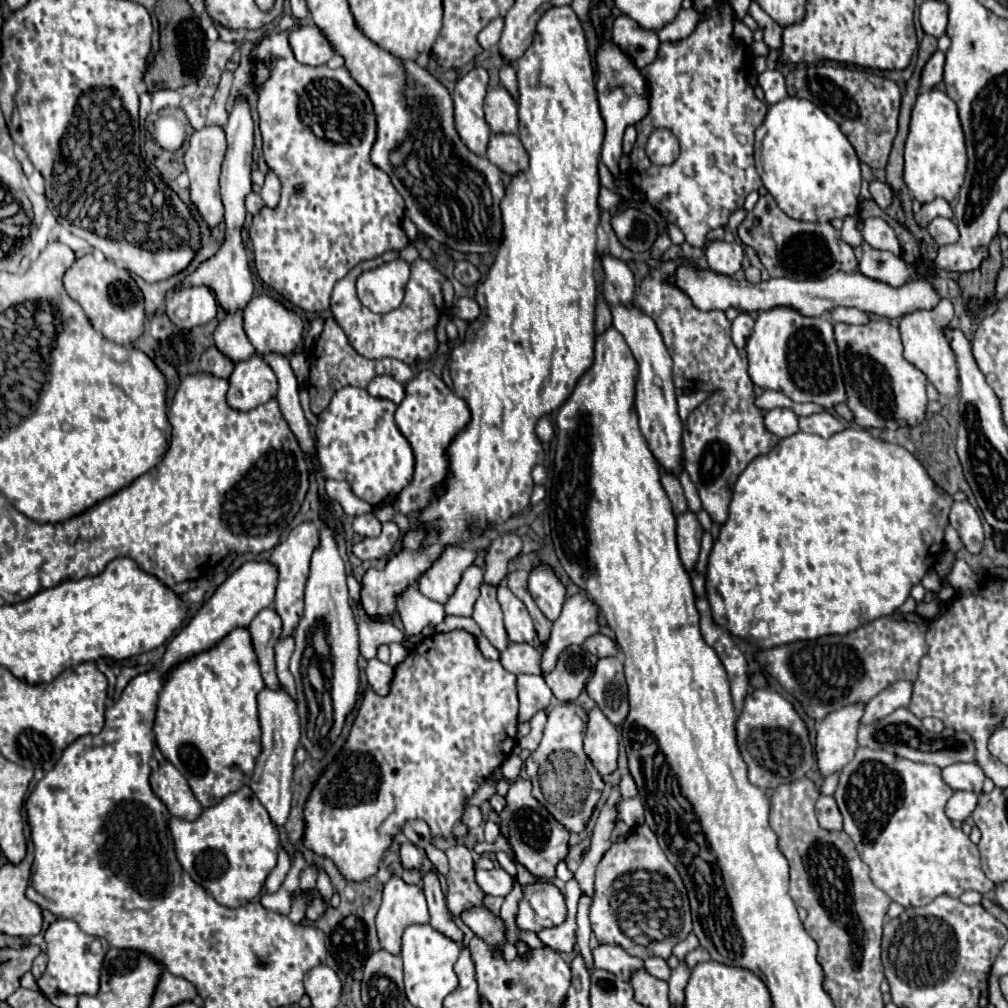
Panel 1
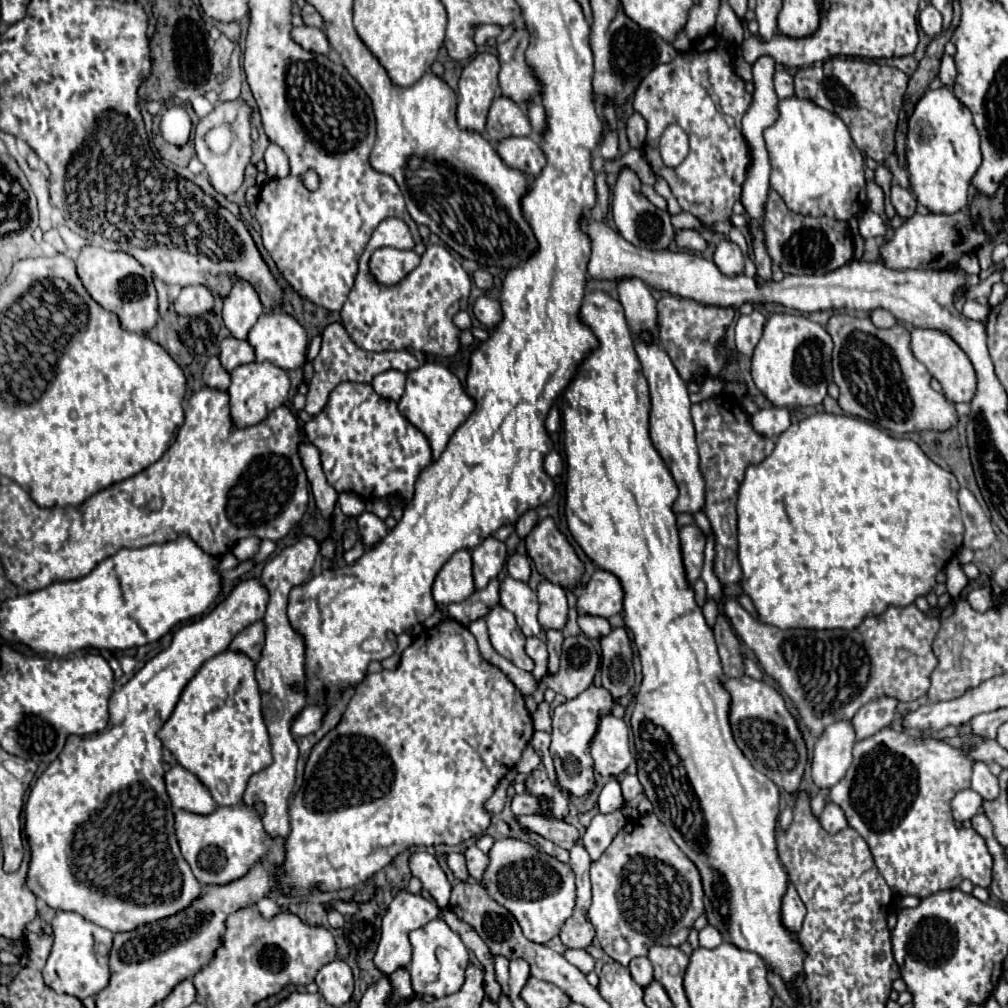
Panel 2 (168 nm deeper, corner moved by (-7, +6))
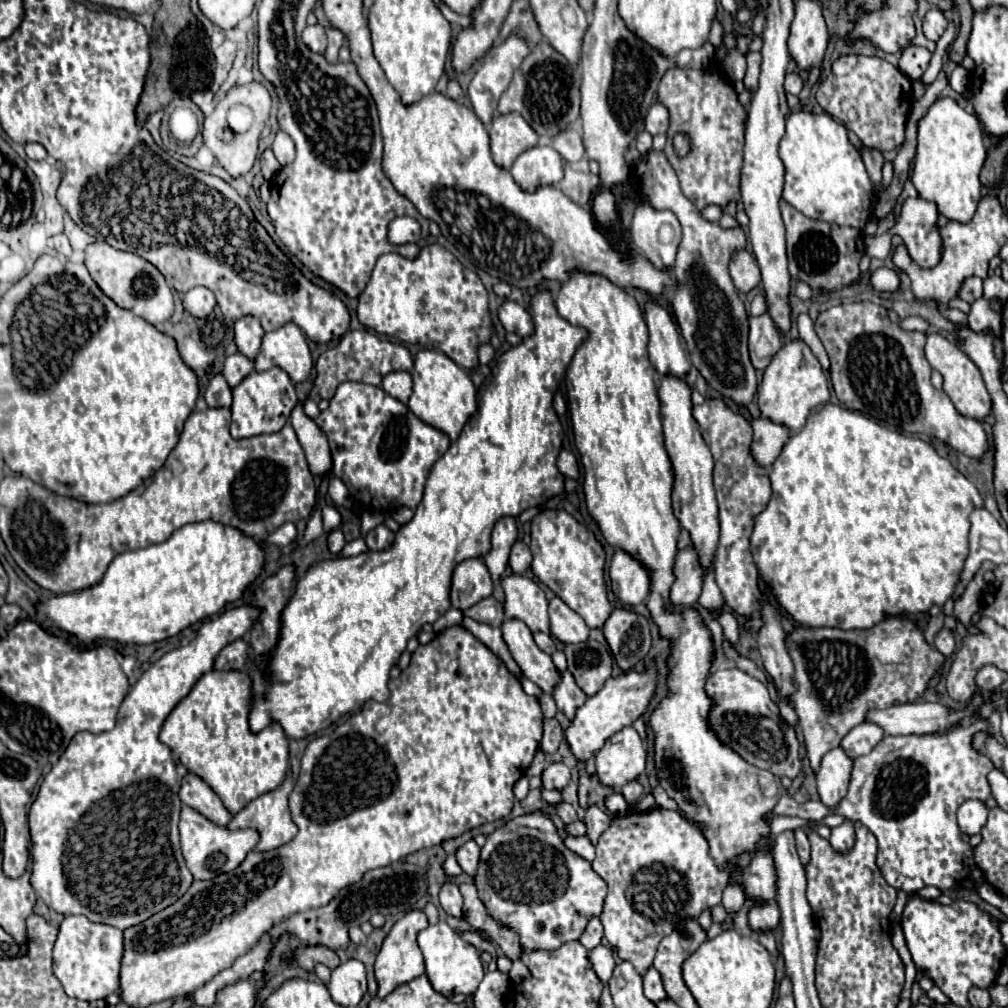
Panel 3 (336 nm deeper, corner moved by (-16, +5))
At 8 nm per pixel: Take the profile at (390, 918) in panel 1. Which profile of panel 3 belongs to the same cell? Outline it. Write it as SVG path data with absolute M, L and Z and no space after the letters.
M412 909L402 919L398 919L394 923L394 927L390 929L390 933L386 935L386 939L382 943L382 949L380 949L378 957L376 957L376 965L374 965L376 979L378 979L378 995L380 997L386 997L388 993L394 991L394 987L398 987L402 983L408 983L410 979L414 979L414 977L418 977L418 975L424 973L422 951L418 947L416 937L426 927L428 927L426 913L422 909Z

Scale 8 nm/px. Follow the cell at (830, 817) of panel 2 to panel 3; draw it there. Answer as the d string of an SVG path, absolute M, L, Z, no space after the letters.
M844 821L842 825L832 829L830 843L836 851L848 851L854 845L854 825L852 821Z

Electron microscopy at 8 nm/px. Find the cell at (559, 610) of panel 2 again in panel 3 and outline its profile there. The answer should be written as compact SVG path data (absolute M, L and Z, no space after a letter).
M554 597L550 601L548 615L552 637L560 639L562 643L580 643L588 639L590 629L586 627L584 619L576 611L572 611L560 597Z

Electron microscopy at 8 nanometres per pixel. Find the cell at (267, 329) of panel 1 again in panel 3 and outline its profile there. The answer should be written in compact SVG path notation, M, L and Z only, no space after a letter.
M286 323L280 329L264 335L260 353L256 357L256 371L270 367L282 367L294 383L310 377L312 355L306 343L306 335L298 325Z

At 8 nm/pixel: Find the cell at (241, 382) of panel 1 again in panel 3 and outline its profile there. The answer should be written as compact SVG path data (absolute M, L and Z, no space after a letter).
M272 367L268 371L252 371L248 377L244 377L234 387L232 393L234 393L234 403L230 407L230 411L232 411L230 433L234 439L244 439L244 437L252 437L252 435L280 431L284 427L284 423L288 421L288 415L298 401L292 379L280 367Z

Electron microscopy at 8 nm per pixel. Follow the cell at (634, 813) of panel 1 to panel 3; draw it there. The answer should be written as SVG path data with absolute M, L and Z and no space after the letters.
M614 789L608 797L606 797L606 809L610 811L610 815L624 815L626 811L628 811L628 803L626 803L626 799L624 799L624 795L618 791L618 789Z

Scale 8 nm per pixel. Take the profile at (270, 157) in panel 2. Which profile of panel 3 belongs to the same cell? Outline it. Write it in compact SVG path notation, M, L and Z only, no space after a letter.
M284 131L276 133L272 151L274 151L276 159L280 161L280 165L288 165L288 163L294 161L294 143L292 143L292 139Z

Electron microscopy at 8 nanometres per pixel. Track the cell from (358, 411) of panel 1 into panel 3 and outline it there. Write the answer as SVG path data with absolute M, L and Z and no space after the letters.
M346 381L338 385L336 395L330 399L330 407L322 411L314 421L330 443L332 459L334 459L334 469L332 469L334 477L344 481L354 503L366 511L392 513L400 507L416 509L418 503L422 501L424 483L432 465L450 447L450 439L442 431L420 421L404 403L384 393L380 387L364 385L364 383Z

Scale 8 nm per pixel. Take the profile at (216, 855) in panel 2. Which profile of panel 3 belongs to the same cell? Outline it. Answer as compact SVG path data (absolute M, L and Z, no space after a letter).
M182 807L180 815L180 845L186 857L186 865L192 871L194 879L214 879L222 873L234 871L246 855L258 845L260 833L256 829L228 829L212 823L198 811L190 807Z

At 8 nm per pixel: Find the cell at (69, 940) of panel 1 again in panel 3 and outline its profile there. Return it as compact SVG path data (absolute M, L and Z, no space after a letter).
M66 915L54 945L54 975L62 983L68 997L82 1001L98 1001L120 987L122 931L112 925L92 923L84 915Z

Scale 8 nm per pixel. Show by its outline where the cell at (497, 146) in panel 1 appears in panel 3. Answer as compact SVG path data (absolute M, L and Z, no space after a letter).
M536 145L516 157L510 173L522 189L554 185L562 179L562 159L550 145Z

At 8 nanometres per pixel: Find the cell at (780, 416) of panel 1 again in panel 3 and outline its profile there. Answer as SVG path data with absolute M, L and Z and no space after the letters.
M766 417L752 419L754 427L754 441L752 441L752 453L756 453L756 461L760 465L770 467L774 459L780 455L780 449L790 437L790 429L786 425L778 425Z

